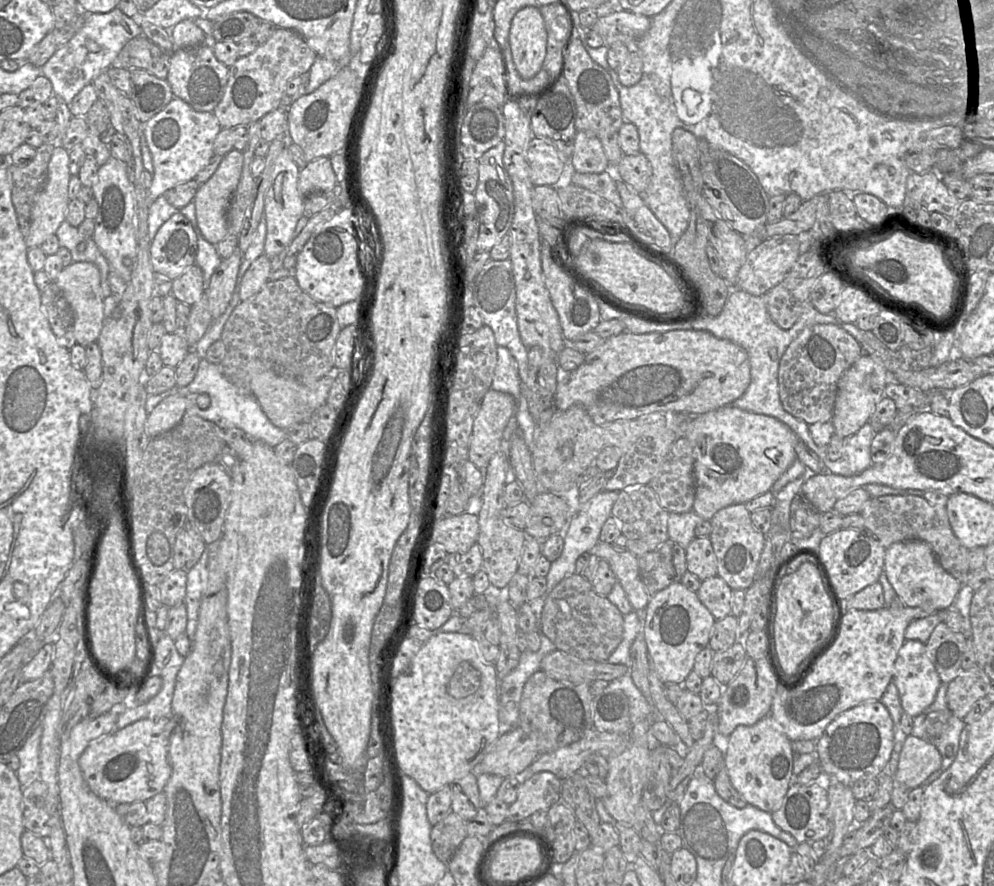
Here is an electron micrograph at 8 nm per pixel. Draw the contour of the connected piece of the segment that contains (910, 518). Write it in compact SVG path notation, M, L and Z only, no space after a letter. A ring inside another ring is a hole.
M886 495L872 497L859 513L864 519L864 527L872 533L884 548L892 544L910 540L920 540L929 544L934 555L949 574L962 585L971 572L969 568L969 549L961 544L953 533L944 506L932 505L922 496Z

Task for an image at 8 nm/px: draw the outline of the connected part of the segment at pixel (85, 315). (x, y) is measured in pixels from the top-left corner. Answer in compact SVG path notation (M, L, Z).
M73 262L64 267L55 279L55 283L73 312L74 335L77 344L85 346L96 342L106 321L98 267L91 262Z

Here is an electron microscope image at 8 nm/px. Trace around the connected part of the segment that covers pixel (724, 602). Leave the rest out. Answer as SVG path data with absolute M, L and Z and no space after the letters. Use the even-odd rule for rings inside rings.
M716 575L702 580L696 592L716 620L730 615L732 589L721 577Z

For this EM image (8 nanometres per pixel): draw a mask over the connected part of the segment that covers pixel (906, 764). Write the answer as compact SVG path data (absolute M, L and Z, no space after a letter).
M912 735L906 737L899 753L894 781L908 788L923 787L943 768L942 755L929 742Z

